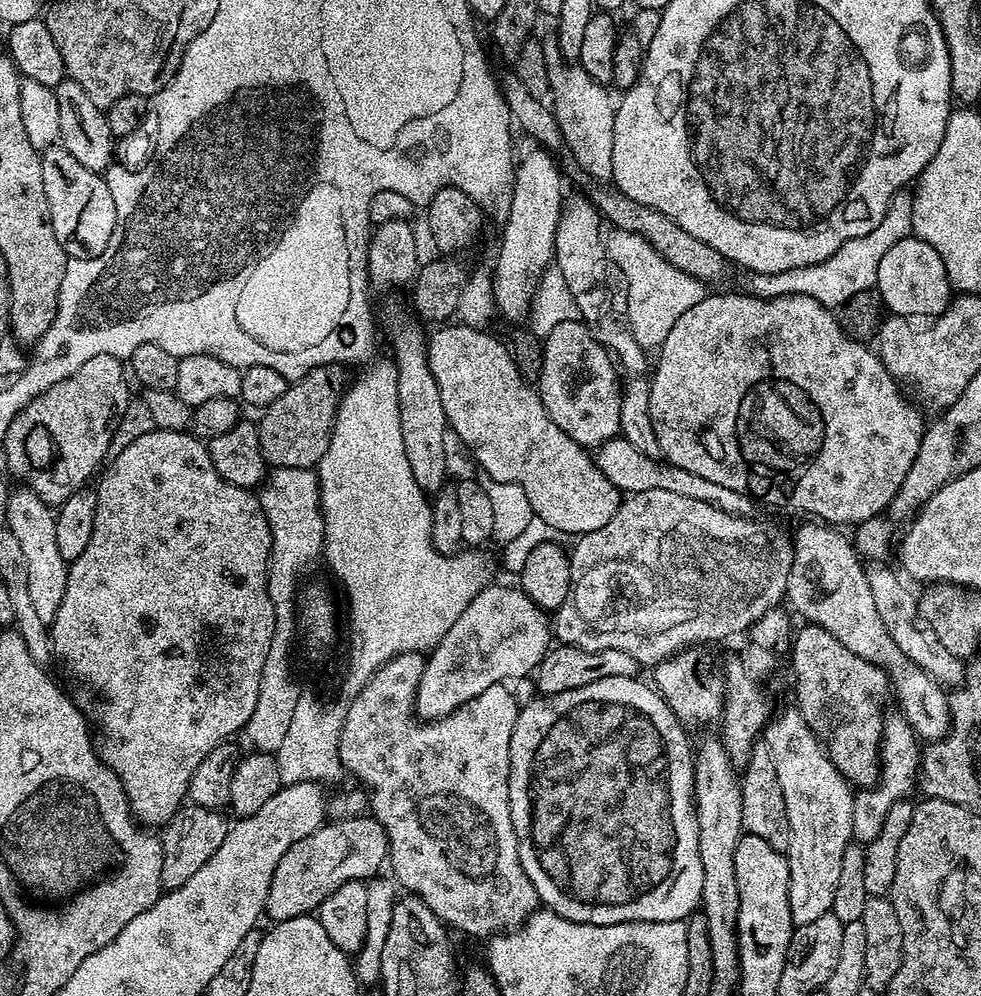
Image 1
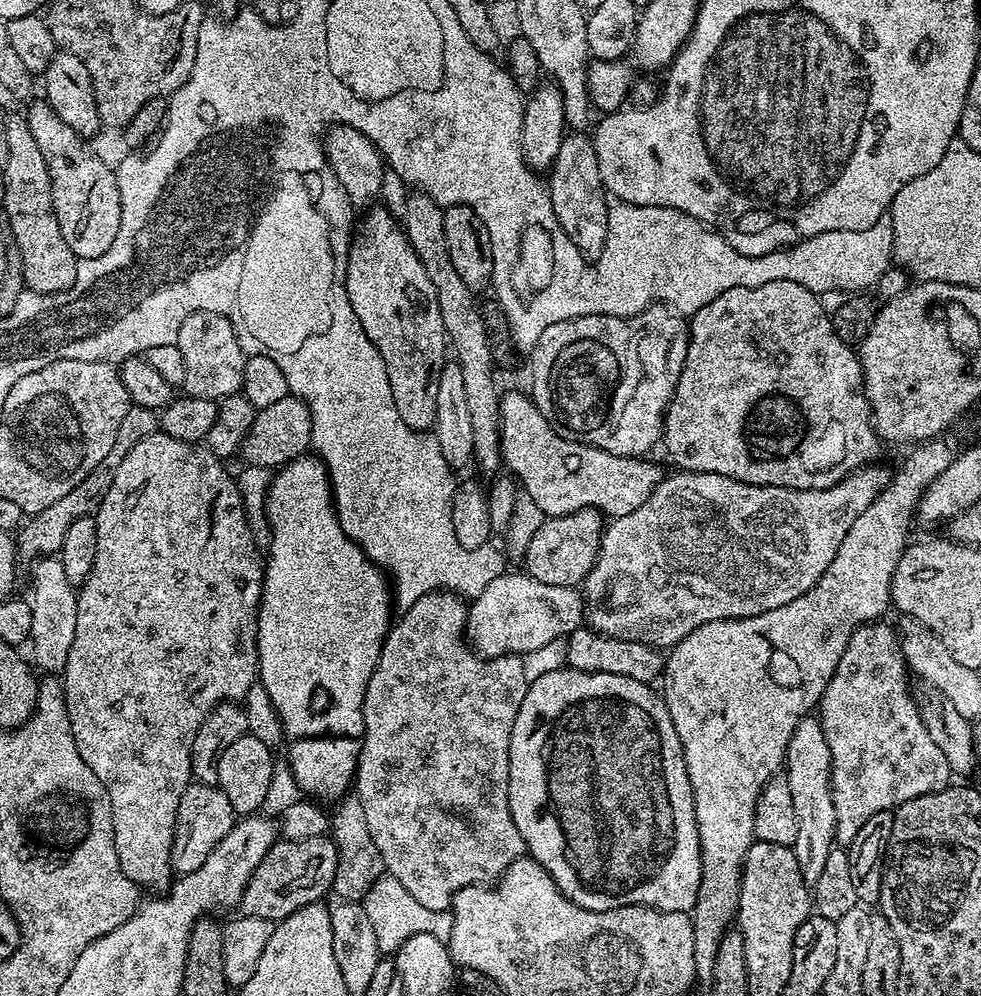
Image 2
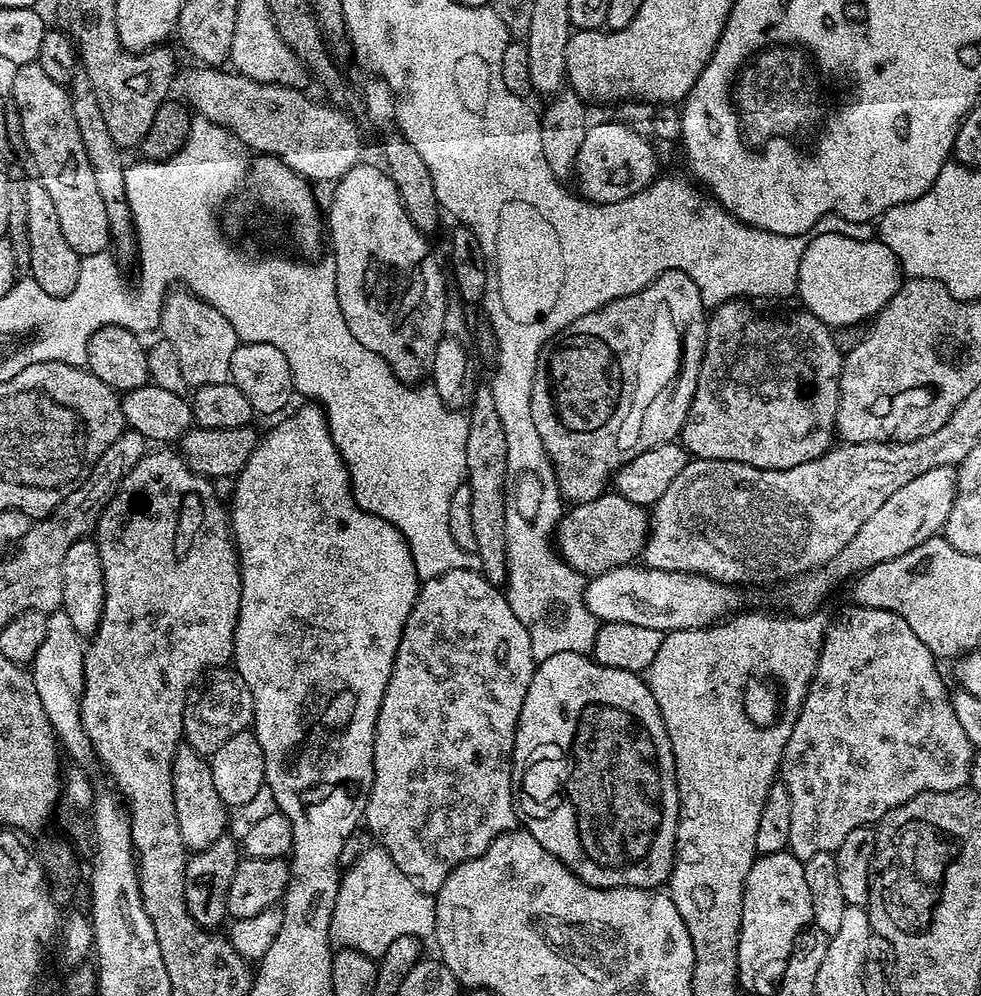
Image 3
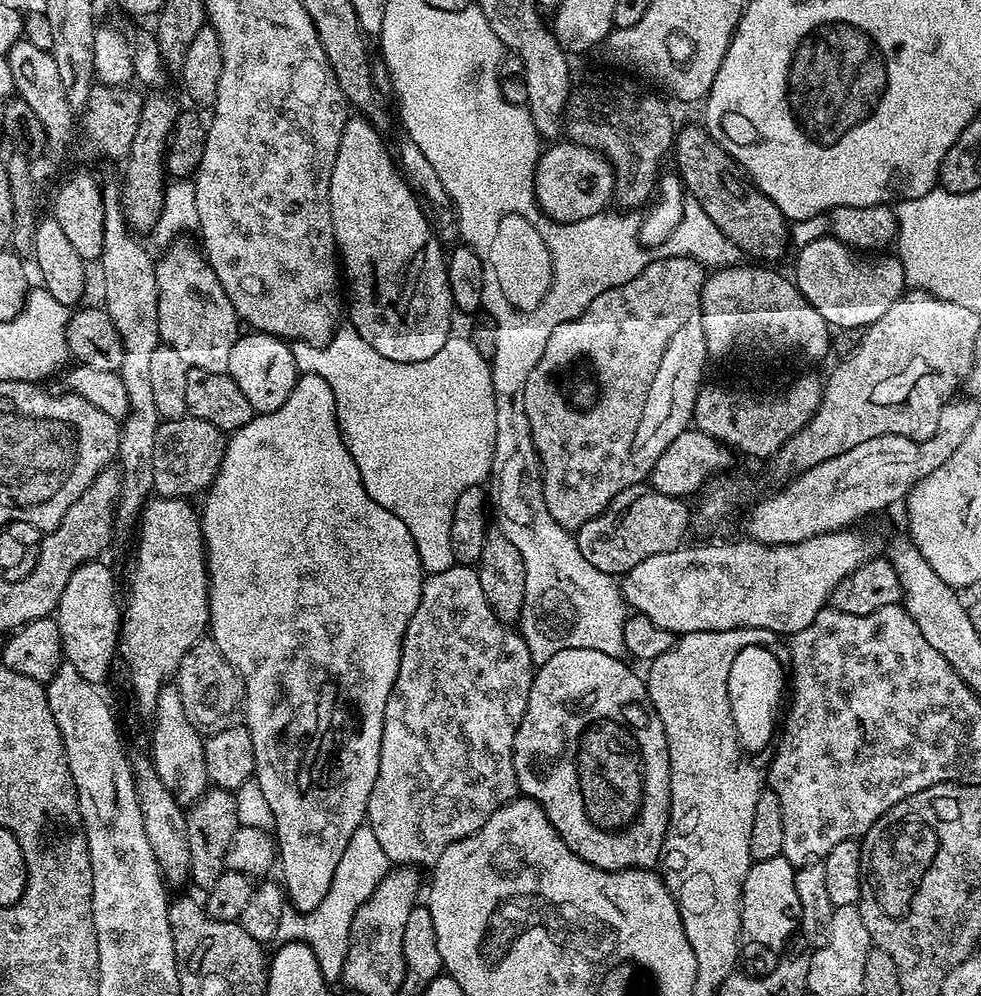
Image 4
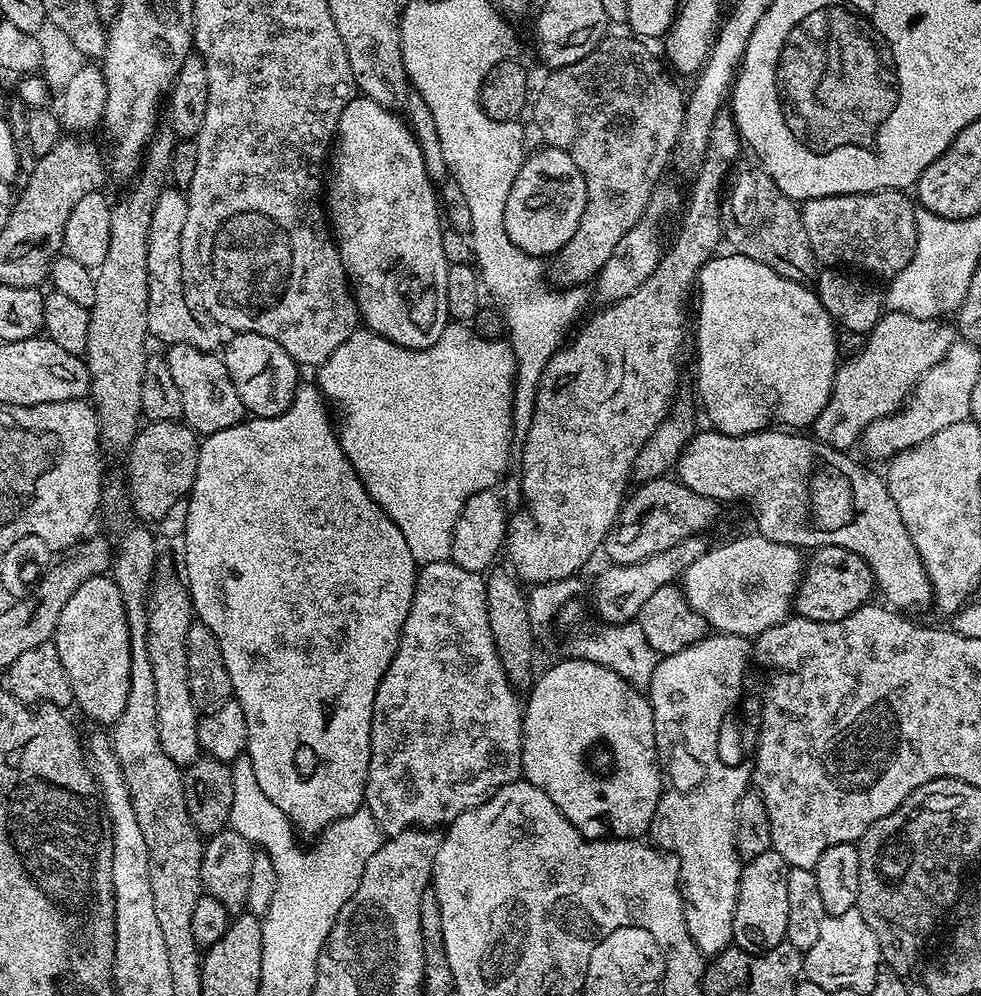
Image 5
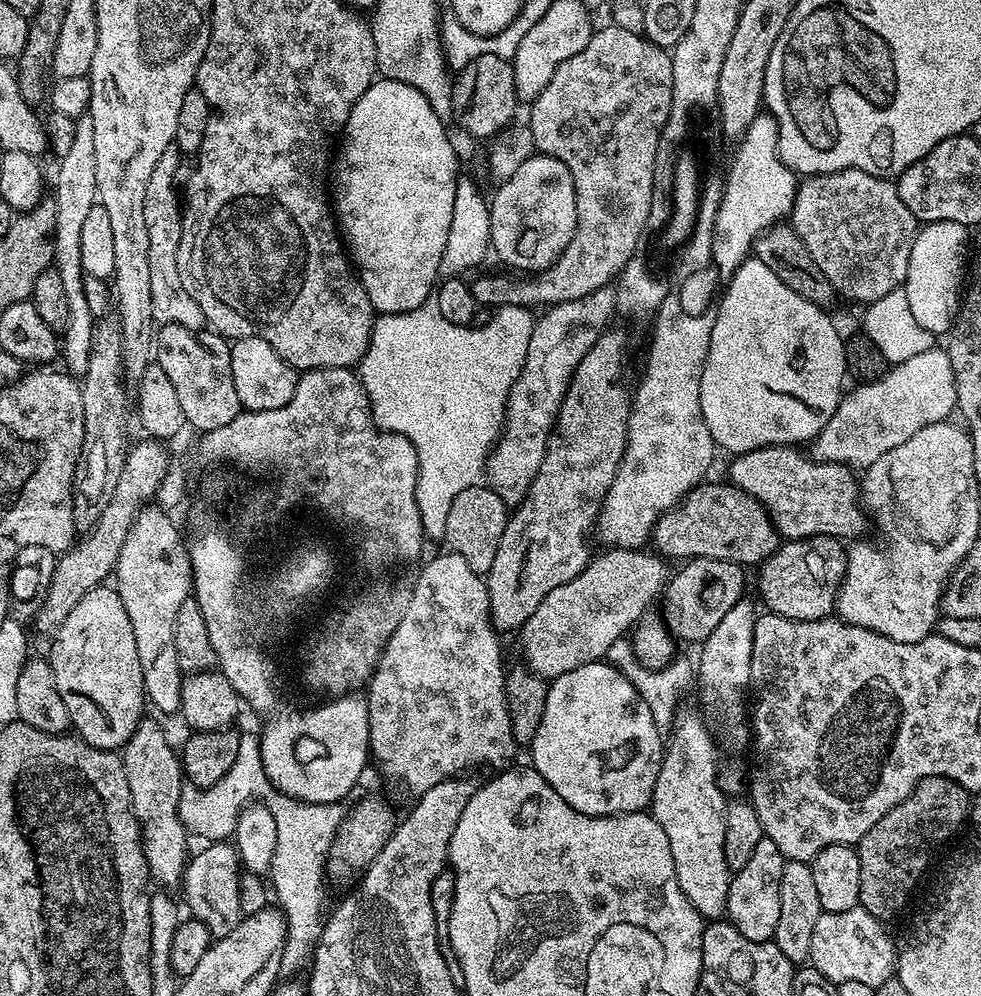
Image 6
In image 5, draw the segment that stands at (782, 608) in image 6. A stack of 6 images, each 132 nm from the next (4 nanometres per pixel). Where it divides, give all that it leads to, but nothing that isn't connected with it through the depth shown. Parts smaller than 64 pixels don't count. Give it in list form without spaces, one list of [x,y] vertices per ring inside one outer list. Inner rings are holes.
[[[831,544],[815,549],[807,557],[800,587],[796,590],[794,612],[814,622],[838,622],[869,603],[873,599],[872,592],[874,596],[874,581],[868,563],[858,554]]]

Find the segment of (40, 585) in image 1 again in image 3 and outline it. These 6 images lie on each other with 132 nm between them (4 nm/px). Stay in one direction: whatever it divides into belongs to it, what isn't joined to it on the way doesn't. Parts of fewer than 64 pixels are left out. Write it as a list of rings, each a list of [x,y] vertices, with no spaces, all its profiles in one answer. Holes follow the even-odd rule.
[[[62,610],[47,613],[46,638],[42,638],[42,646],[38,646],[38,654],[32,659],[30,671],[34,690],[38,690],[38,698],[50,718],[50,726],[56,732],[56,739],[63,751],[72,760],[80,764],[93,763],[92,743],[86,734],[86,726],[82,724],[80,699],[84,689],[84,649],[85,637],[74,630],[74,622]]]

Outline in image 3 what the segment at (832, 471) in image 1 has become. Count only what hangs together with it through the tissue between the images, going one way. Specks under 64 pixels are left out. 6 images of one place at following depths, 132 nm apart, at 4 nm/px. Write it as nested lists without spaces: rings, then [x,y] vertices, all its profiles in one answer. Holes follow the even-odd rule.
[[[737,298],[719,304],[711,309],[708,316],[708,337],[704,343],[702,366],[698,370],[698,382],[694,390],[694,398],[690,402],[690,410],[686,414],[686,422],[680,431],[679,439],[685,448],[697,460],[725,460],[726,462],[742,462],[746,466],[754,466],[762,470],[790,470],[790,466],[802,466],[802,462],[810,462],[828,452],[833,447],[836,436],[836,415],[840,401],[840,371],[844,369],[844,356],[834,346],[833,329],[806,310],[800,312],[763,312],[755,308],[748,298]]]

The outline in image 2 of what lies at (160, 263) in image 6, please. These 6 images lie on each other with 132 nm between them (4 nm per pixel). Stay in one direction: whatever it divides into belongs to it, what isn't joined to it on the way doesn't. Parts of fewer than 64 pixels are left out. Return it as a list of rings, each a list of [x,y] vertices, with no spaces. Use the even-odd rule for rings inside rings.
[[[195,312],[182,322],[175,341],[178,350],[182,350],[182,358],[186,362],[186,378],[183,391],[194,398],[222,401],[227,396],[237,395],[244,387],[244,362],[246,354],[236,337],[234,326],[222,314],[217,312]]]

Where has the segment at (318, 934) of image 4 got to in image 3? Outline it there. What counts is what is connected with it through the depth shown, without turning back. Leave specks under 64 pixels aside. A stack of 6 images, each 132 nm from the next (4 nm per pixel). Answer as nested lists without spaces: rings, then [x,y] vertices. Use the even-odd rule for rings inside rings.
[[[371,847],[363,849],[341,875],[329,939],[337,947],[358,949],[376,960],[395,938],[418,937],[426,940],[433,937],[437,914],[435,897],[419,890],[412,879],[402,874],[384,848]]]

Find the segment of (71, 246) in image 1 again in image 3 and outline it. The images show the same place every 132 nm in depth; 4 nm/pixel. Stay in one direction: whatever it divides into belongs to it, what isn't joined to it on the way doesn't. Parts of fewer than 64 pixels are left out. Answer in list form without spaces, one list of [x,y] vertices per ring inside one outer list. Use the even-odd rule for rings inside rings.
[[[38,62],[21,64],[13,72],[16,73],[12,76],[10,95],[22,114],[22,134],[26,134],[30,164],[36,167],[35,179],[46,186],[54,201],[66,242],[74,246],[81,258],[108,252],[111,234],[106,205],[102,203],[94,170],[90,170],[90,158],[86,158],[86,146],[82,146],[78,122],[74,122],[69,89],[49,78]]]

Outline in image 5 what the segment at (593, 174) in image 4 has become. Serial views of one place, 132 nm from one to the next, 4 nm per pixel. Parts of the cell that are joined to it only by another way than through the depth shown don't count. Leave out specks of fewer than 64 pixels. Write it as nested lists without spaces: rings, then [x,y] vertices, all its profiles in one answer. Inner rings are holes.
[[[540,146],[525,159],[514,186],[510,186],[510,198],[506,198],[504,225],[510,242],[531,256],[548,258],[560,252],[582,222],[587,197],[586,178],[574,166],[574,158],[557,148]]]

